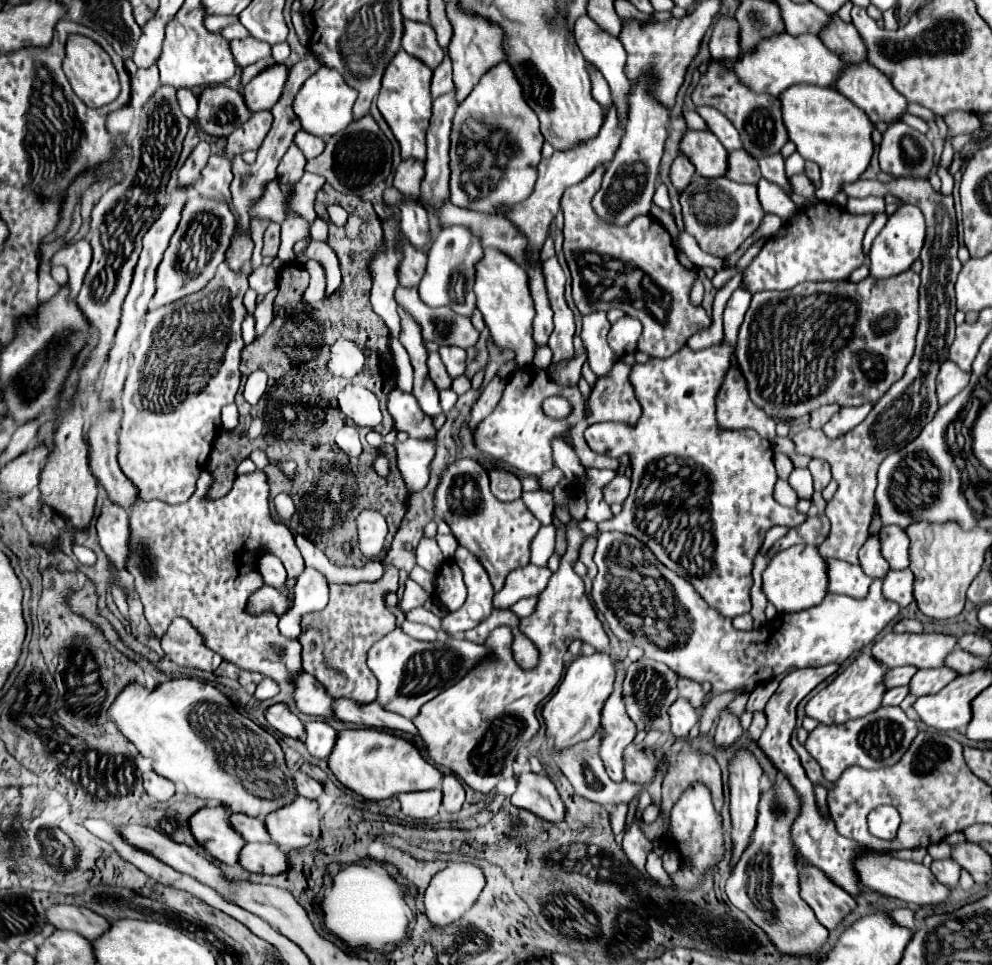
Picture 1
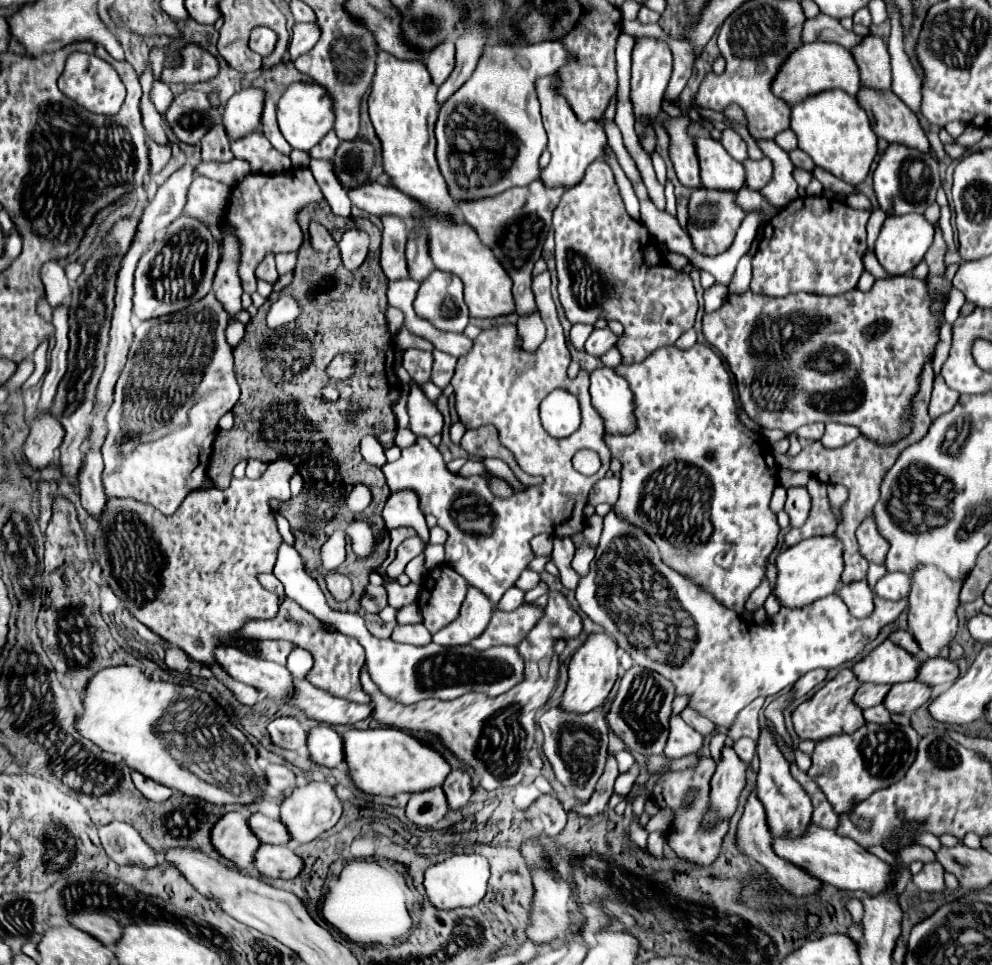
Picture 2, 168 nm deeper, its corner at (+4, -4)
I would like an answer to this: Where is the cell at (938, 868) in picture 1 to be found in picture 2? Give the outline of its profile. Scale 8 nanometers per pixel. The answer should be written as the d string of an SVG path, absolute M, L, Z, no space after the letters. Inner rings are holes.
M928 862L928 864L924 864L920 874L916 874L912 880L924 892L944 892L946 890L944 868L942 868L940 862Z

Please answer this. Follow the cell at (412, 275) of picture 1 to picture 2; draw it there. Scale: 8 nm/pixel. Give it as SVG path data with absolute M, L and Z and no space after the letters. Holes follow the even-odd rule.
M384 216L382 224L384 224L384 230L382 230L380 264L382 264L382 270L384 270L386 278L388 280L410 278L406 256L404 256L406 234L408 234L406 220L400 220L396 216Z

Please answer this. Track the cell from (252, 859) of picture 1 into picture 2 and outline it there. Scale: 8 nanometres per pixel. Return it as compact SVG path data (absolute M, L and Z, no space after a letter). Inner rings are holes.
M262 844L254 856L254 868L268 878L296 878L302 860L288 846Z

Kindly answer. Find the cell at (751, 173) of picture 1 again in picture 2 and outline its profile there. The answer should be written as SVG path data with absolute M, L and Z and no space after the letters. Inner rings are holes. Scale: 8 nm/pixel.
M768 158L762 160L744 160L744 170L746 170L746 186L752 190L760 190L768 184L772 176L772 162Z

